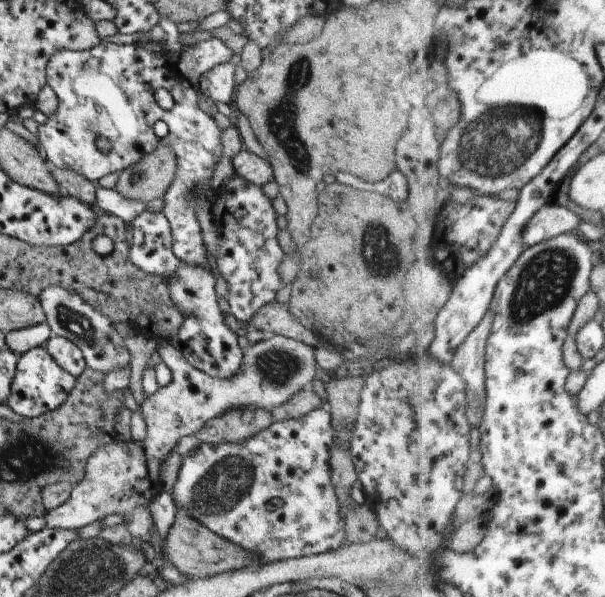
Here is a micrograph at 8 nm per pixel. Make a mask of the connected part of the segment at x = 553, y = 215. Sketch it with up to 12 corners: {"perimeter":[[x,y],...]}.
{"perimeter":[[551,201],[524,229],[526,247],[577,231],[574,209]]}

